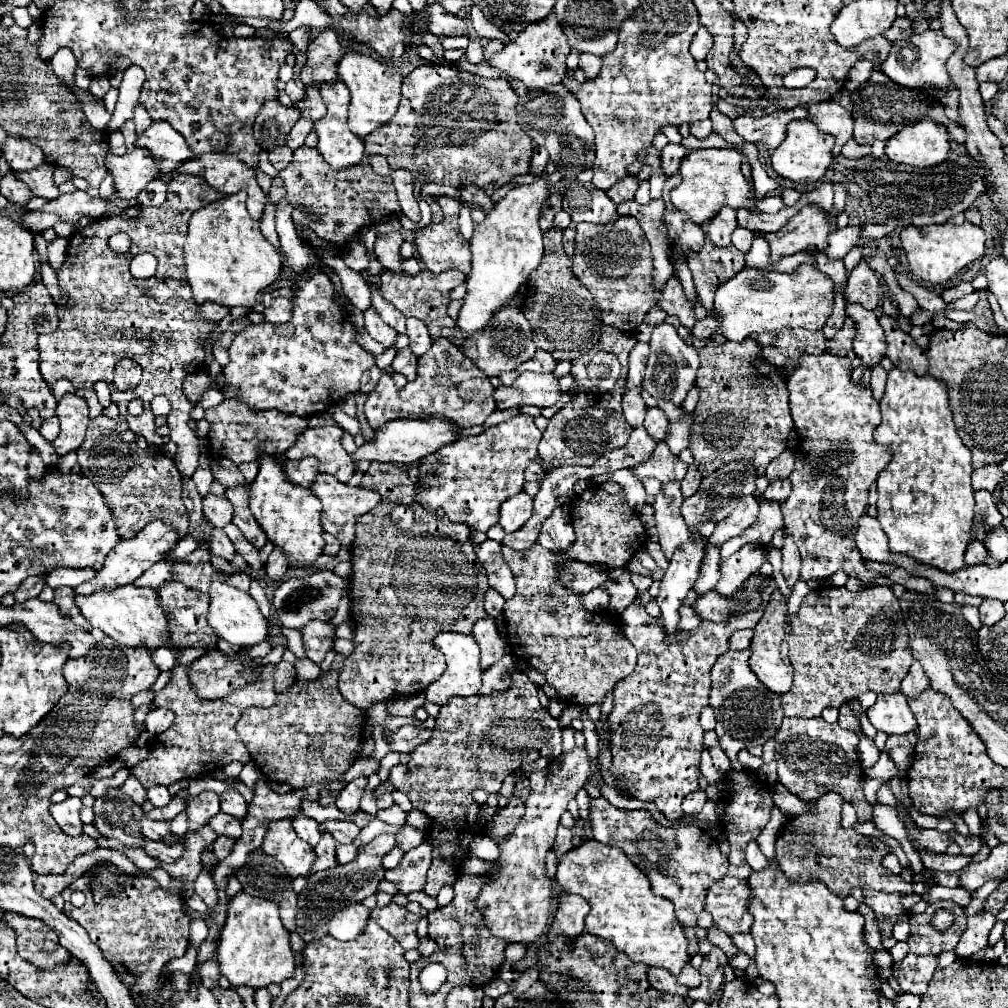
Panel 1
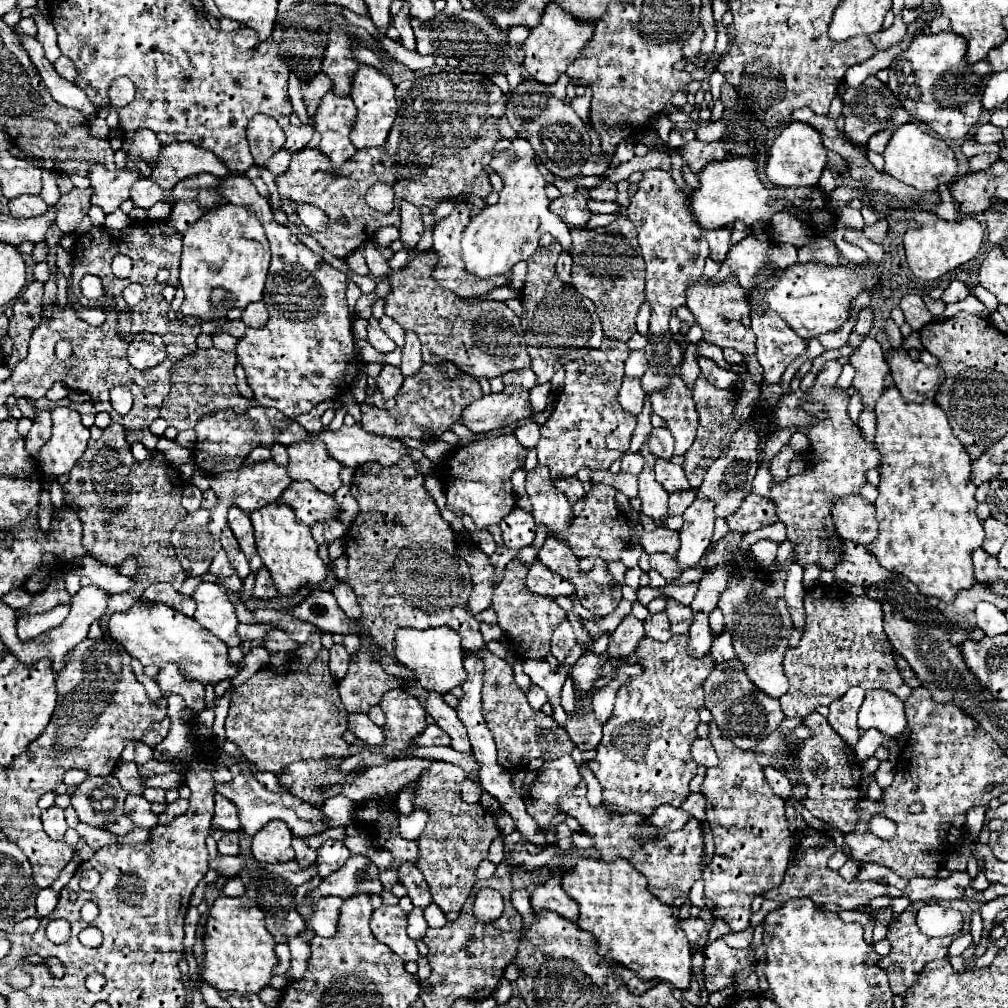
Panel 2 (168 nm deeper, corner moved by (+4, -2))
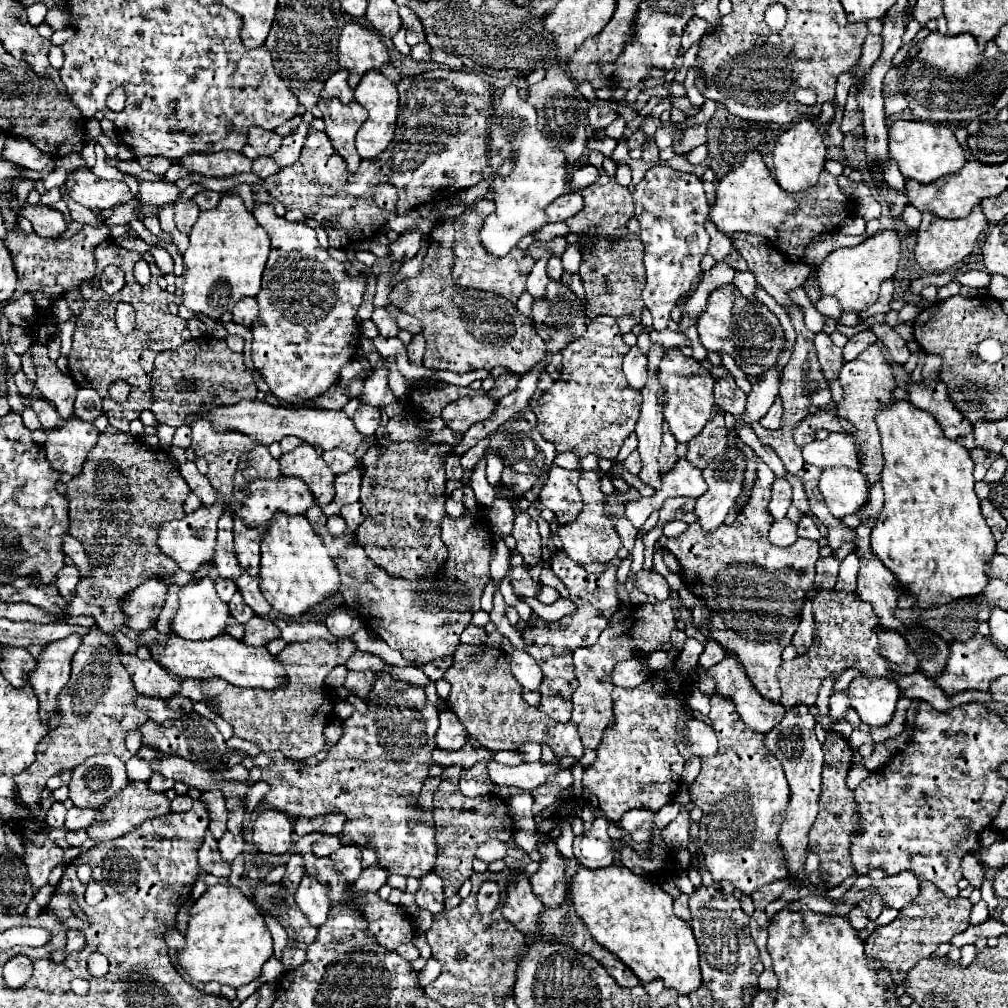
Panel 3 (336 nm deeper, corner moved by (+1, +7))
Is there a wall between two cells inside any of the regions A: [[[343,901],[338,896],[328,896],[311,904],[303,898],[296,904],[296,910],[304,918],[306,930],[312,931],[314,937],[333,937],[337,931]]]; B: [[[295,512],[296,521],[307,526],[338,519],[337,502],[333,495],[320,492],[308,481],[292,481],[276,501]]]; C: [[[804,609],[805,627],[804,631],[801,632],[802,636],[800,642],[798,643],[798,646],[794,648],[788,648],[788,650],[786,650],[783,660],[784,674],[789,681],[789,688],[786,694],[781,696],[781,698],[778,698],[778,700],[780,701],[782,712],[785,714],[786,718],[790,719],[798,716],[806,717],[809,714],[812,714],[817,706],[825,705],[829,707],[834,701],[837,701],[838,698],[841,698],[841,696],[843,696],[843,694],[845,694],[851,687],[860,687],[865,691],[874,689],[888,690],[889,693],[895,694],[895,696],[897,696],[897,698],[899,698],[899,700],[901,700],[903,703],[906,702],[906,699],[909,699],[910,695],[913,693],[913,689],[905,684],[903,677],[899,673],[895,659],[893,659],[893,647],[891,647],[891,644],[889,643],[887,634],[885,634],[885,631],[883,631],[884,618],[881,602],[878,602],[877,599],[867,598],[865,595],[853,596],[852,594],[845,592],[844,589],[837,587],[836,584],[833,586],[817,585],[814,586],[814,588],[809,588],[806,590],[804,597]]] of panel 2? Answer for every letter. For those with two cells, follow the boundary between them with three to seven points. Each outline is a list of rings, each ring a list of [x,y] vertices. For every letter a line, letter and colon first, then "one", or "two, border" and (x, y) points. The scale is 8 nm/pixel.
A: one
B: one
C: one

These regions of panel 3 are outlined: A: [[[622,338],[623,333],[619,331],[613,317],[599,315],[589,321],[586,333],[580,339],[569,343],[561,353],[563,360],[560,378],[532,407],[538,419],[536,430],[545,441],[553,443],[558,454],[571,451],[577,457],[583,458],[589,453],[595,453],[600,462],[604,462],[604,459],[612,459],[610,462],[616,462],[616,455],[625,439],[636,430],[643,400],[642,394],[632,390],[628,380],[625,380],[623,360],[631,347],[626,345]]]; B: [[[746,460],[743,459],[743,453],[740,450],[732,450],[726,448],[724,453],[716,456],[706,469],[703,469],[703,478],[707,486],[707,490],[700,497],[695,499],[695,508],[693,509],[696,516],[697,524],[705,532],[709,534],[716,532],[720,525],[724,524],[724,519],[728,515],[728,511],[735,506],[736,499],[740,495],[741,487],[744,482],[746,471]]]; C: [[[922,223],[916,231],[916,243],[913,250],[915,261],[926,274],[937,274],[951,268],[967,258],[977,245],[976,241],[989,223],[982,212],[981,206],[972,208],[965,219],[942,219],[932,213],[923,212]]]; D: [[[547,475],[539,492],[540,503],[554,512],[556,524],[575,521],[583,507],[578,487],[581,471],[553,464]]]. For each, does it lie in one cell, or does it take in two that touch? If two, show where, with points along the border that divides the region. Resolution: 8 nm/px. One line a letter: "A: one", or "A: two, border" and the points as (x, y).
A: one
B: one
C: one
D: one

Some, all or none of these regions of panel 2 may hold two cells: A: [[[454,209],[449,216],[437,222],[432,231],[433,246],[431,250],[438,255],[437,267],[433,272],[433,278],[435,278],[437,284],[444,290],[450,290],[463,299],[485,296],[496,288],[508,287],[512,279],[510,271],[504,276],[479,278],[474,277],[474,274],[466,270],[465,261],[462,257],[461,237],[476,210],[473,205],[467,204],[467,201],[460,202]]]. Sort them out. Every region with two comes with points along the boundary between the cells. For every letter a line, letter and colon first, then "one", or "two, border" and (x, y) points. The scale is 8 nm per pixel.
A: one

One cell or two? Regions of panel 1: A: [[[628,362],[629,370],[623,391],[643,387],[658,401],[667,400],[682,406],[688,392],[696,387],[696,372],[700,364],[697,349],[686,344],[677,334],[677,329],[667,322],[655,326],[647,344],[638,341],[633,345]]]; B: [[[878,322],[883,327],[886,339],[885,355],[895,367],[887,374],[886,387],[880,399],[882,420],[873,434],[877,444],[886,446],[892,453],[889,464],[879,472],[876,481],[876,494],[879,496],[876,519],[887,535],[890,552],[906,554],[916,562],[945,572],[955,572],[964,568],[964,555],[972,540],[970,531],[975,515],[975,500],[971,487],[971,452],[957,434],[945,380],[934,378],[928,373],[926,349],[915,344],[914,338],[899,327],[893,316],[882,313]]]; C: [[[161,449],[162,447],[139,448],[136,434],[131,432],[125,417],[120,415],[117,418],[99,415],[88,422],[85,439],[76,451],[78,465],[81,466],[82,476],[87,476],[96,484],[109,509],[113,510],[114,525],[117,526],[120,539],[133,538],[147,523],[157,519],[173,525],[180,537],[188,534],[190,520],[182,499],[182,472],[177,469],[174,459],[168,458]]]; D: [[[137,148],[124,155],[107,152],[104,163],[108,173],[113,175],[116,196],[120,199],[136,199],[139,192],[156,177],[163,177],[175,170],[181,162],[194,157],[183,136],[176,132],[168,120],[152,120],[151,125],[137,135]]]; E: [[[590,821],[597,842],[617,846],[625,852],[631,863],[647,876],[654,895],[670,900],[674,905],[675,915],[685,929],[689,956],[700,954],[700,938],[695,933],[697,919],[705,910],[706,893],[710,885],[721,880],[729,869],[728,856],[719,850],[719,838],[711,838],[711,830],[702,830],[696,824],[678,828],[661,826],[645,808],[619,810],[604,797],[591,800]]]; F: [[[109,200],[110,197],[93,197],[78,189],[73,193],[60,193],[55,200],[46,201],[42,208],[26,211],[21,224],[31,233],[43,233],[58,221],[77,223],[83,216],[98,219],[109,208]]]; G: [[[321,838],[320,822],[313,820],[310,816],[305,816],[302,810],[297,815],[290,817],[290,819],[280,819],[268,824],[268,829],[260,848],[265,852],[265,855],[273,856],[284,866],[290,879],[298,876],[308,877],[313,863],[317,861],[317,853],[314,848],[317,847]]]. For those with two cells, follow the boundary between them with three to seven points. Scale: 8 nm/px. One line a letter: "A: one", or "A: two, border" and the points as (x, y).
A: two, border (648, 343), (649, 353), (641, 382), (642, 386)
B: two, border (895, 367), (909, 368), (919, 375), (928, 373)
C: one
D: two, border (137, 147), (145, 147), (160, 161), (158, 176)
E: one
F: one
G: two, border (290, 819), (296, 833), (313, 849)

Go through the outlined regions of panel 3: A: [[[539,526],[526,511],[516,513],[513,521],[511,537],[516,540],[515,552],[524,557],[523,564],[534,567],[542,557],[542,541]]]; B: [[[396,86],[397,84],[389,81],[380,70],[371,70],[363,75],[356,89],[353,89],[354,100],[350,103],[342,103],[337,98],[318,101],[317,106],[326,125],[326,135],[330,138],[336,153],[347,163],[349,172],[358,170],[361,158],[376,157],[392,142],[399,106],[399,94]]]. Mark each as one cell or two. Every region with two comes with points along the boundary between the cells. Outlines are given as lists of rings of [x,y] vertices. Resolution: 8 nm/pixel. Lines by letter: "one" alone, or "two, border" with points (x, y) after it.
A: one
B: two, border (354, 100), (367, 112), (367, 116), (355, 133), (354, 138), (355, 149), (361, 157)

